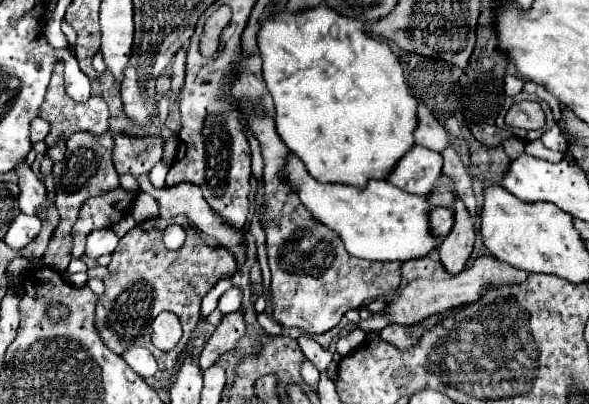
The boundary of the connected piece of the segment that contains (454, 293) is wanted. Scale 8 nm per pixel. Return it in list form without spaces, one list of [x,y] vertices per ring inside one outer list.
[[[431,257],[427,259],[411,259],[409,263],[403,263],[401,267],[403,275],[401,275],[401,285],[393,297],[393,301],[389,303],[387,311],[381,315],[372,315],[368,319],[360,320],[358,327],[366,333],[377,332],[383,327],[387,327],[389,323],[401,323],[401,325],[411,325],[417,323],[433,313],[463,305],[463,303],[475,303],[477,299],[481,299],[483,291],[493,289],[493,287],[505,287],[505,285],[517,285],[517,283],[525,283],[525,279],[529,277],[529,273],[513,269],[507,263],[501,263],[493,257],[477,257],[471,265],[465,267],[465,271],[457,273],[457,275],[449,275],[449,271],[445,271],[445,267],[441,267],[441,261],[435,261]]]

